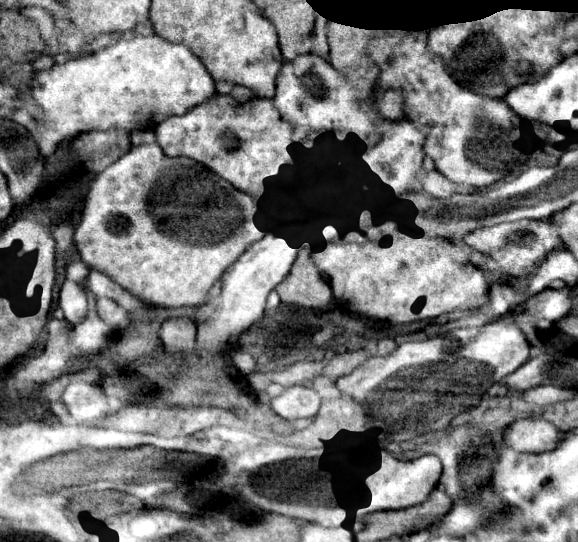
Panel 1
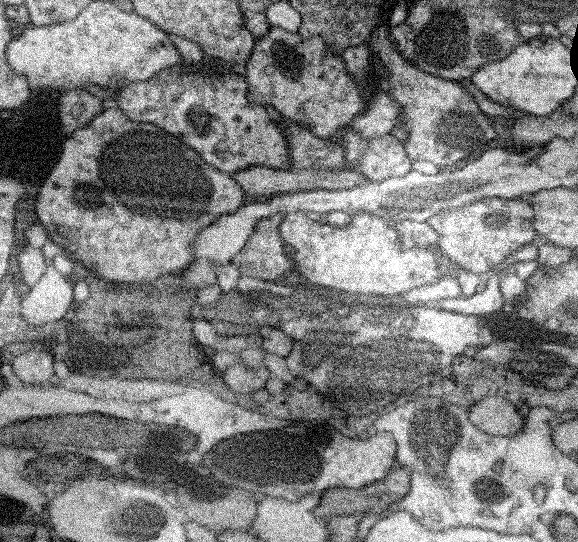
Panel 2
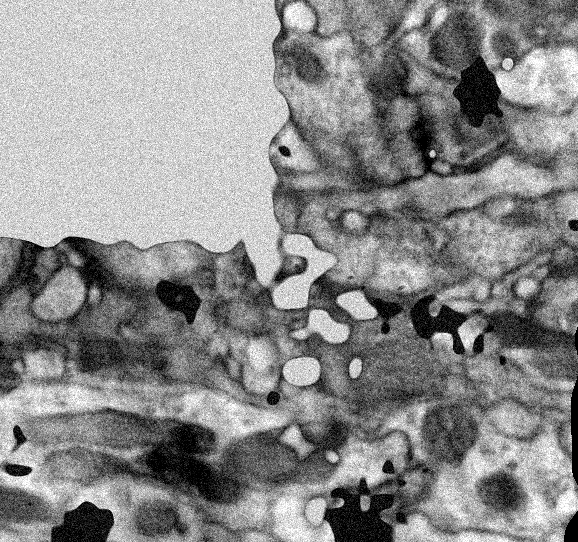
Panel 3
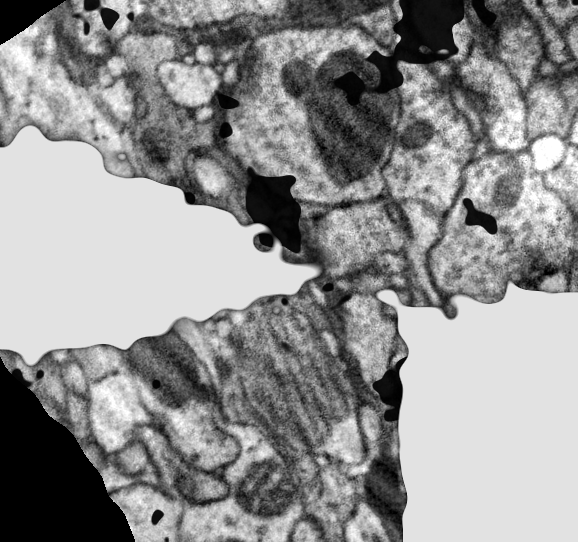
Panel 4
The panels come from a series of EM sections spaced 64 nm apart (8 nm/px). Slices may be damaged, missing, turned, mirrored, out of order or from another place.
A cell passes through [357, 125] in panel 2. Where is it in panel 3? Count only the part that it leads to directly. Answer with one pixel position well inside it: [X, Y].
[407, 112]

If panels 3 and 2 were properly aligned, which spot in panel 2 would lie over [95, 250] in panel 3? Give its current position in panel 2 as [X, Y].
[80, 253]

